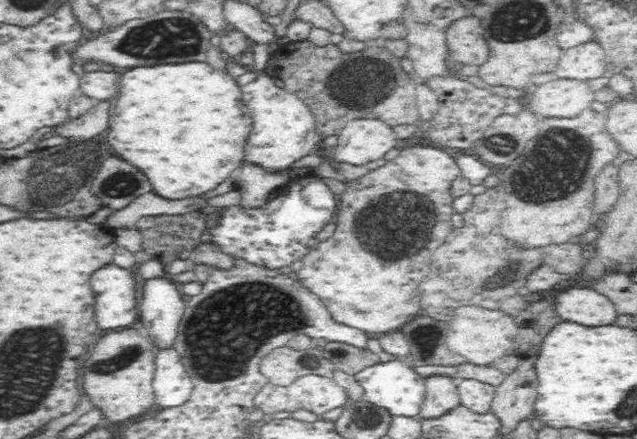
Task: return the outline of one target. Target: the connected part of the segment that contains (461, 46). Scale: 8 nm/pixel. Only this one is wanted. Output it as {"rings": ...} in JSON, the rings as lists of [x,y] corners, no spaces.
{"rings":[[[468,17],[455,21],[447,29],[449,58],[452,64],[483,66],[490,57],[489,45],[484,41],[481,19]]]}

